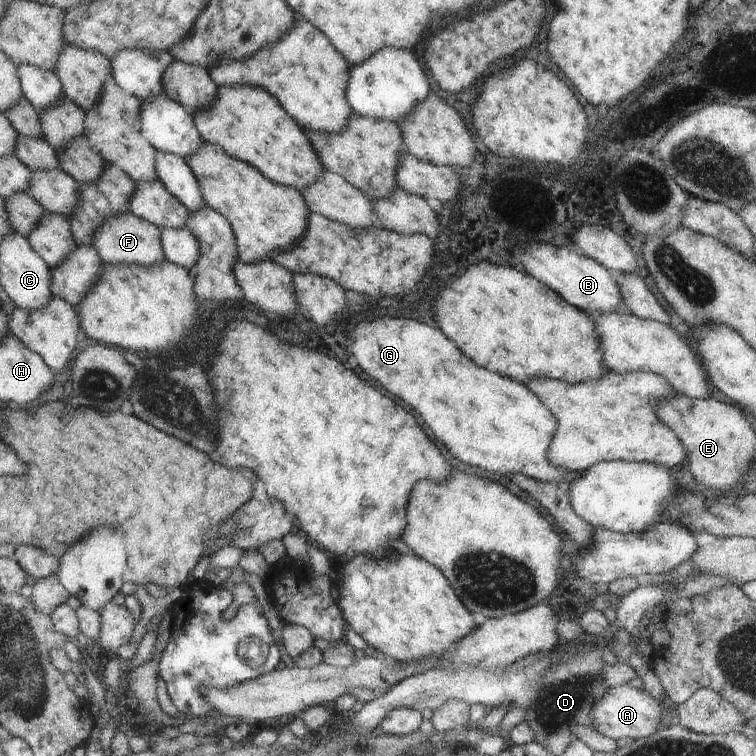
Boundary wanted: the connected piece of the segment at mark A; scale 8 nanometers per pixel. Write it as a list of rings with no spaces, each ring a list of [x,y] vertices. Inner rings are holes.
[[[627,684],[602,689],[600,699],[592,704],[590,710],[591,727],[601,735],[617,740],[618,738],[639,739],[654,733],[662,717],[660,702],[644,691],[629,687]]]

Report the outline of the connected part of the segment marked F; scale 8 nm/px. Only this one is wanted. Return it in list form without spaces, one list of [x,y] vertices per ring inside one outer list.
[[[129,211],[119,215],[109,215],[108,219],[100,224],[100,230],[92,236],[92,240],[99,256],[107,264],[131,263],[149,266],[167,261],[161,244],[160,228]]]

